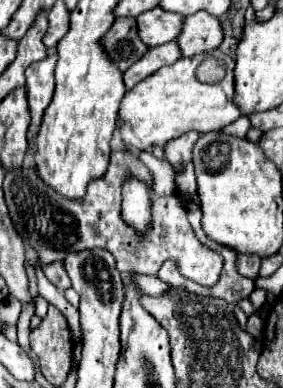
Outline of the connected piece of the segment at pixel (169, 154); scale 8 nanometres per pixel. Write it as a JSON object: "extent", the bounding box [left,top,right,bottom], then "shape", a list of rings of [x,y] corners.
{"extent":[164,132,198,170],"shape":[[[186,132],[184,136],[178,136],[176,140],[164,144],[164,156],[174,170],[180,170],[192,162],[192,148],[198,136],[198,132]]]}

